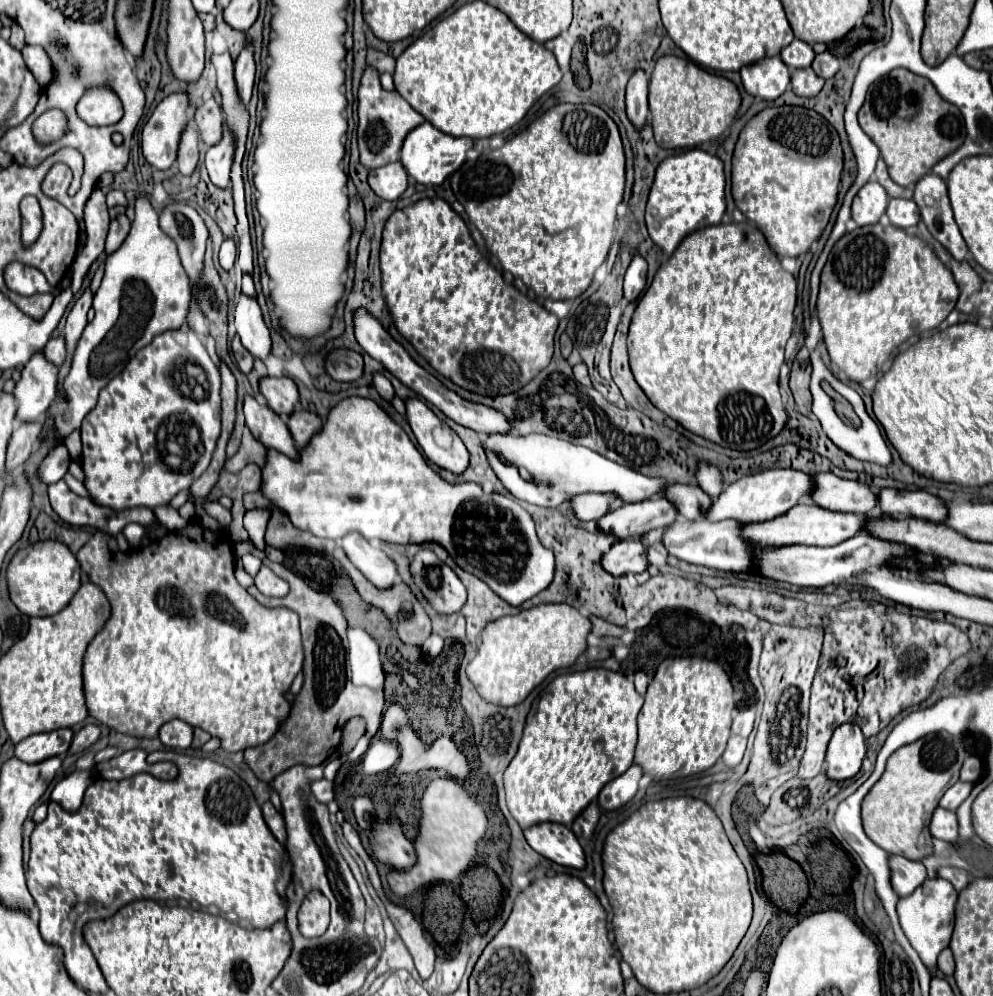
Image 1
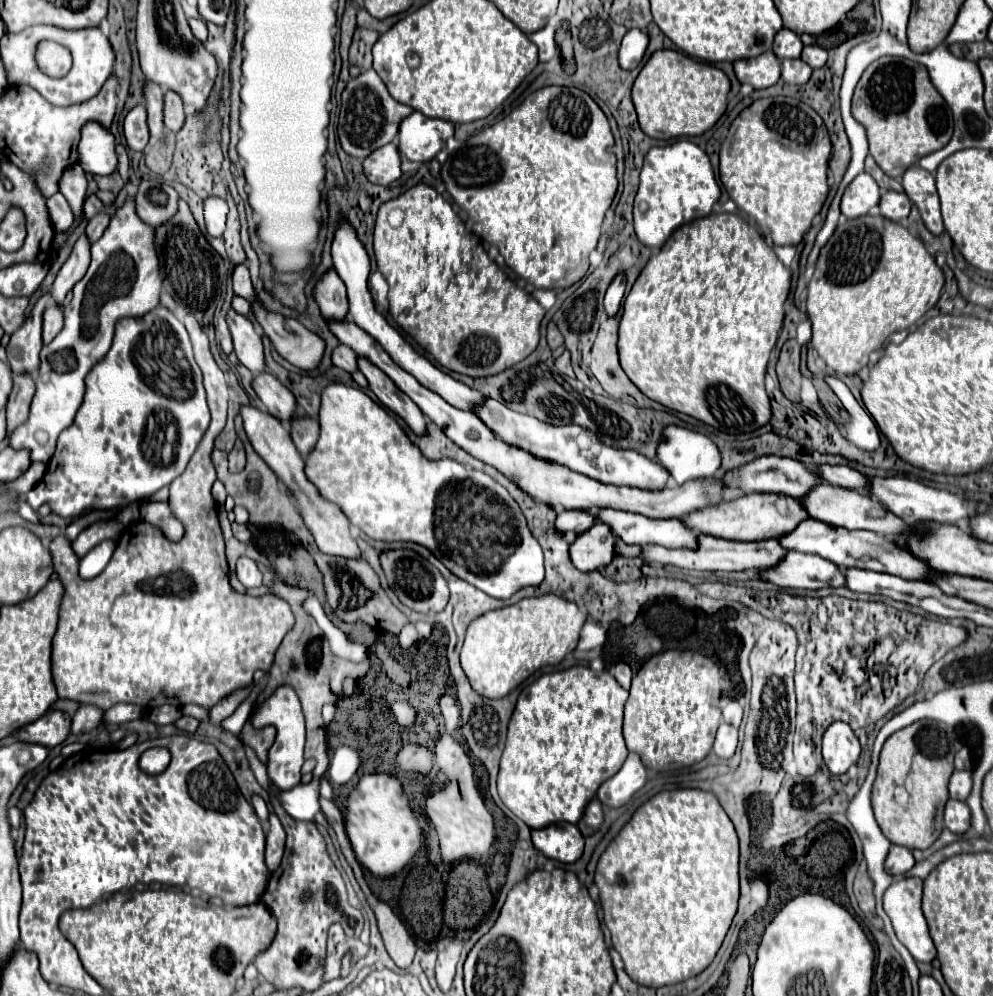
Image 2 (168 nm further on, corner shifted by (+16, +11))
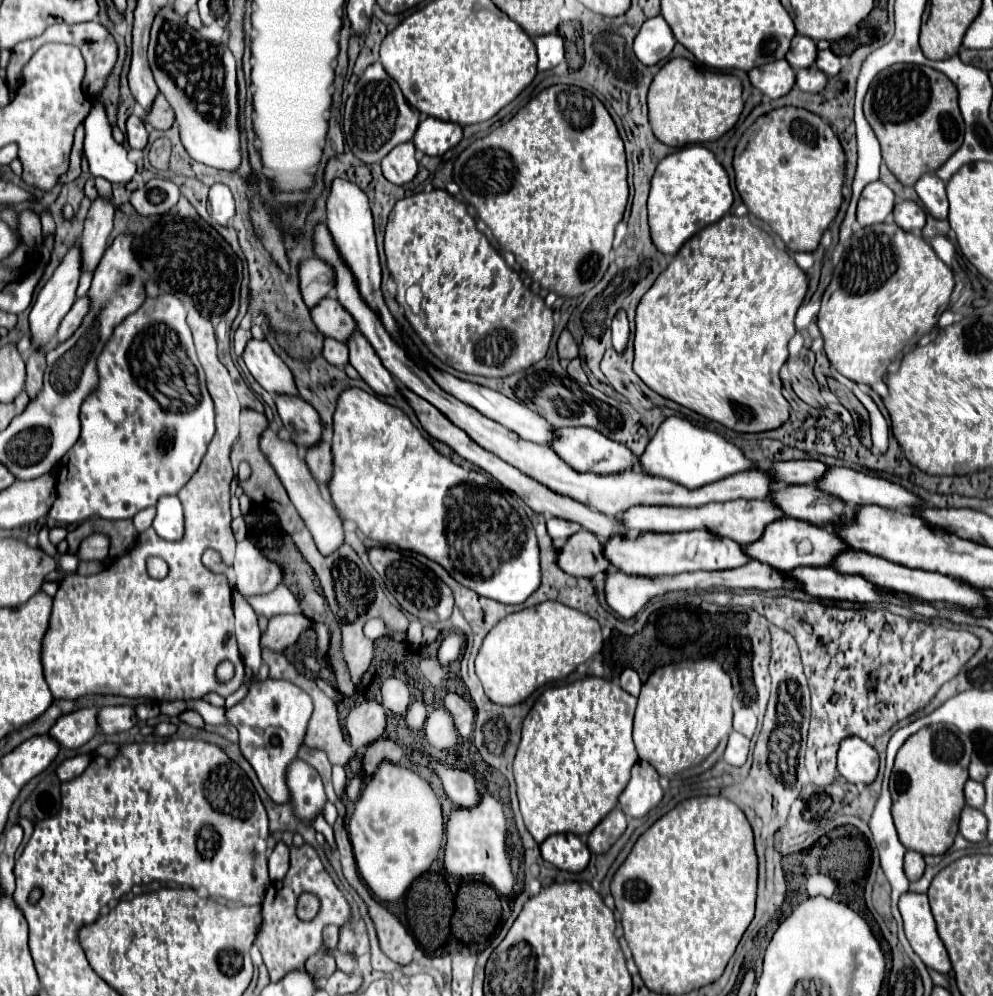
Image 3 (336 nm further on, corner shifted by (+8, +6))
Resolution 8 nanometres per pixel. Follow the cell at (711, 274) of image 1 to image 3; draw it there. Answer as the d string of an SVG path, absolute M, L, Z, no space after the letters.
M724 215L718 223L712 223L704 227L700 233L696 233L692 239L688 239L680 251L676 253L674 261L668 265L664 273L656 279L652 289L642 297L638 309L636 309L636 339L634 339L634 369L636 375L656 393L660 393L666 399L672 399L696 413L700 413L706 419L712 419L732 431L740 433L762 433L780 427L790 417L790 403L782 395L782 381L780 381L780 369L788 359L788 341L794 337L794 317L798 307L802 305L808 291L808 277L806 271L802 271L796 261L788 255L788 251L776 247L774 239L760 227L756 227L748 217L736 217L736 215Z

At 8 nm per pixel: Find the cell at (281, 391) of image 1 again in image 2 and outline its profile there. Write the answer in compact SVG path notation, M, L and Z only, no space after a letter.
M270 372L258 374L252 380L252 388L274 418L278 418L284 424L290 422L290 418L296 412L294 410L296 400L294 400L294 394L274 374L270 374Z

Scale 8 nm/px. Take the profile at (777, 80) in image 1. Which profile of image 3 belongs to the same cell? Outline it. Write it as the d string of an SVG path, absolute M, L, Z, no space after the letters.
M784 59L756 67L748 75L752 85L760 89L764 95L768 95L770 99L784 97L794 87L794 81L796 81L794 69Z

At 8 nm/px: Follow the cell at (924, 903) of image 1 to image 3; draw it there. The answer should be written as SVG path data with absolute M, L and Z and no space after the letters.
M908 891L904 893L904 897L900 897L898 907L904 919L906 937L916 955L924 961L928 969L934 969L938 973L950 973L952 963L942 939L938 937L928 897Z

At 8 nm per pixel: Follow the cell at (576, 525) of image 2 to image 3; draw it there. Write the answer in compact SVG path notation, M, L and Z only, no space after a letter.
M550 517L546 519L546 531L552 537L552 541L564 541L568 539L572 533L580 531L580 525L572 523L572 521L564 521L558 517Z

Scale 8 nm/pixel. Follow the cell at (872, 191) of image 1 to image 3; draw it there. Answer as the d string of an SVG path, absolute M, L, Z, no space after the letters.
M874 181L864 187L858 201L858 223L862 227L882 223L894 209L894 191L882 181Z

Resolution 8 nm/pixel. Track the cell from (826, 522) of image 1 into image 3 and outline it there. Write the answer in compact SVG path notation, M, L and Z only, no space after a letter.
M736 499L736 501L726 501L726 503L708 503L702 507L668 507L668 505L634 505L628 511L624 511L618 519L624 527L630 531L644 531L652 529L656 533L668 533L668 531L694 531L694 529L706 529L710 533L716 533L718 537L728 537L740 545L744 541L756 541L760 533L764 531L764 525L768 521L784 517L780 515L780 509L772 505L770 501L764 499Z

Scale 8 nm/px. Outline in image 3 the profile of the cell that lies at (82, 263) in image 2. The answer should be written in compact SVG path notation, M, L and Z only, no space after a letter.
M98 195L92 201L92 207L84 221L84 233L80 237L84 269L94 269L100 263L112 231L114 211L116 211L116 205L112 199Z

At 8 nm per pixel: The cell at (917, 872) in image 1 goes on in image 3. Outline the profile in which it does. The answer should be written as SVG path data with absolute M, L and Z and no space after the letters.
M908 851L904 857L904 871L910 881L918 881L924 875L924 855L916 851Z

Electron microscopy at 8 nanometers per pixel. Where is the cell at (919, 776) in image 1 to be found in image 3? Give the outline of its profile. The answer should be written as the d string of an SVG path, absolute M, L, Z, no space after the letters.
M936 723L932 727L920 729L900 747L894 769L892 769L892 777L890 777L890 793L894 801L892 805L894 825L906 849L920 851L922 855L942 855L952 847L954 837L958 833L960 811L966 803L964 783L968 781L968 765L970 765L972 751L974 751L972 739L966 733L962 733L958 727L944 725L944 723Z

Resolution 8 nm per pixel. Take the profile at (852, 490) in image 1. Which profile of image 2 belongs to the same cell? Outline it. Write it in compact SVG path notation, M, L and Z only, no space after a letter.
M780 456L756 458L754 462L750 462L750 464L742 466L742 468L726 472L724 480L728 480L728 484L736 484L736 488L740 488L744 492L776 492L776 494L792 496L796 500L808 496L822 482L820 474L814 468L802 464L800 460L780 458Z

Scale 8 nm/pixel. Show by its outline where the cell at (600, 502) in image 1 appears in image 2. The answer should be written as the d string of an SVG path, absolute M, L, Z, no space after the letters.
M352 320L346 322L328 322L332 334L346 346L350 346L358 356L368 358L374 366L378 366L382 372L386 372L394 384L406 392L416 404L418 408L426 414L428 420L432 420L434 424L438 424L444 434L454 440L460 448L464 448L468 454L472 454L474 458L494 466L496 470L500 470L508 480L512 480L516 486L520 486L530 498L534 498L536 502L542 502L550 508L582 508L582 510L598 510L598 508L614 508L614 510L626 510L626 512L638 512L644 514L648 518L682 518L688 516L694 510L704 510L708 506L718 506L726 500L730 500L732 494L728 486L724 486L722 476L712 476L712 478L698 478L698 480L690 480L682 486L670 486L664 488L660 492L648 492L648 490L640 490L640 488L630 488L630 486L614 486L614 484L604 484L600 480L590 480L584 474L578 474L574 470L568 470L562 464L556 464L552 460L544 460L544 458L536 458L520 448L512 448L508 444L504 444L500 438L496 438L492 432L488 432L488 428L482 424L482 420L474 414L474 412L466 412L460 408L454 408L452 404L448 404L442 396L438 396L436 392L424 388L412 374L404 372L396 362L392 362L392 358L384 352L384 348L380 348L380 344L376 344L376 340L372 340L372 336L368 336L360 326L356 326Z

